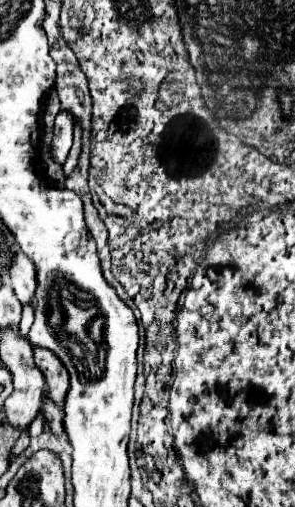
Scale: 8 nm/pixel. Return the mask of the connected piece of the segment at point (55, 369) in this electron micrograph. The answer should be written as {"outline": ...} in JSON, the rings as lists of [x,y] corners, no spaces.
{"outline":[[[36,347],[34,351],[34,359],[36,359],[36,365],[38,369],[44,373],[46,377],[46,383],[48,383],[48,397],[64,407],[64,401],[66,401],[66,393],[70,389],[70,375],[66,371],[66,367],[62,365],[62,361],[48,349],[40,349]]]}

